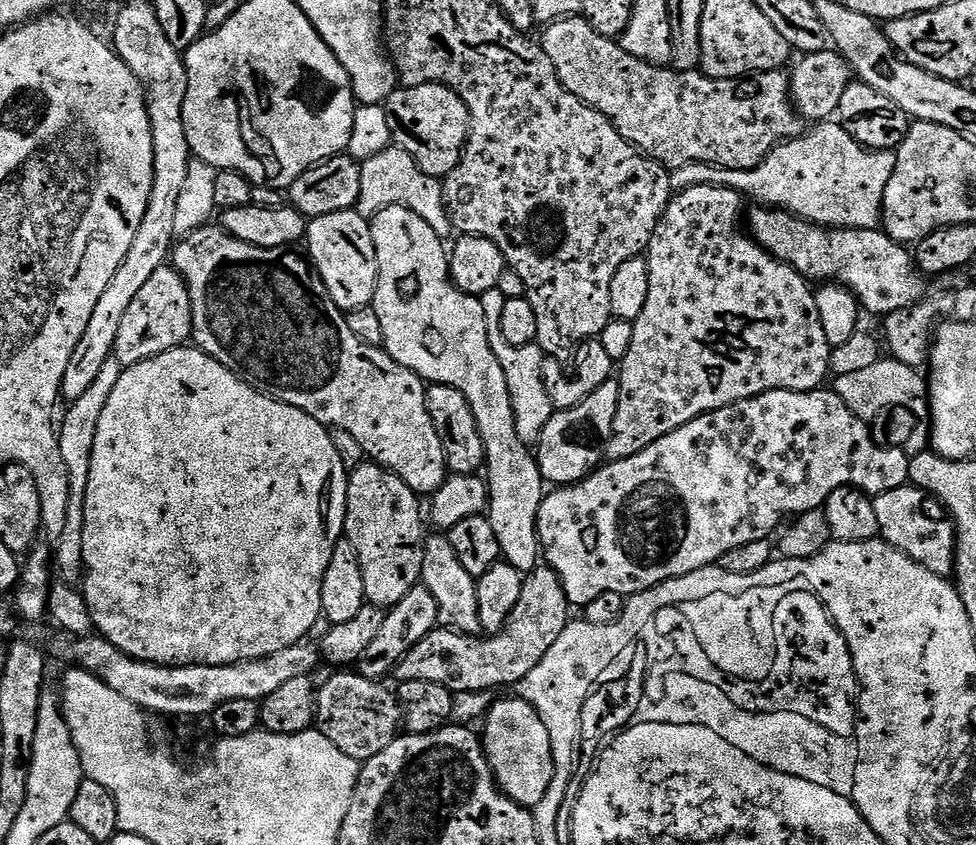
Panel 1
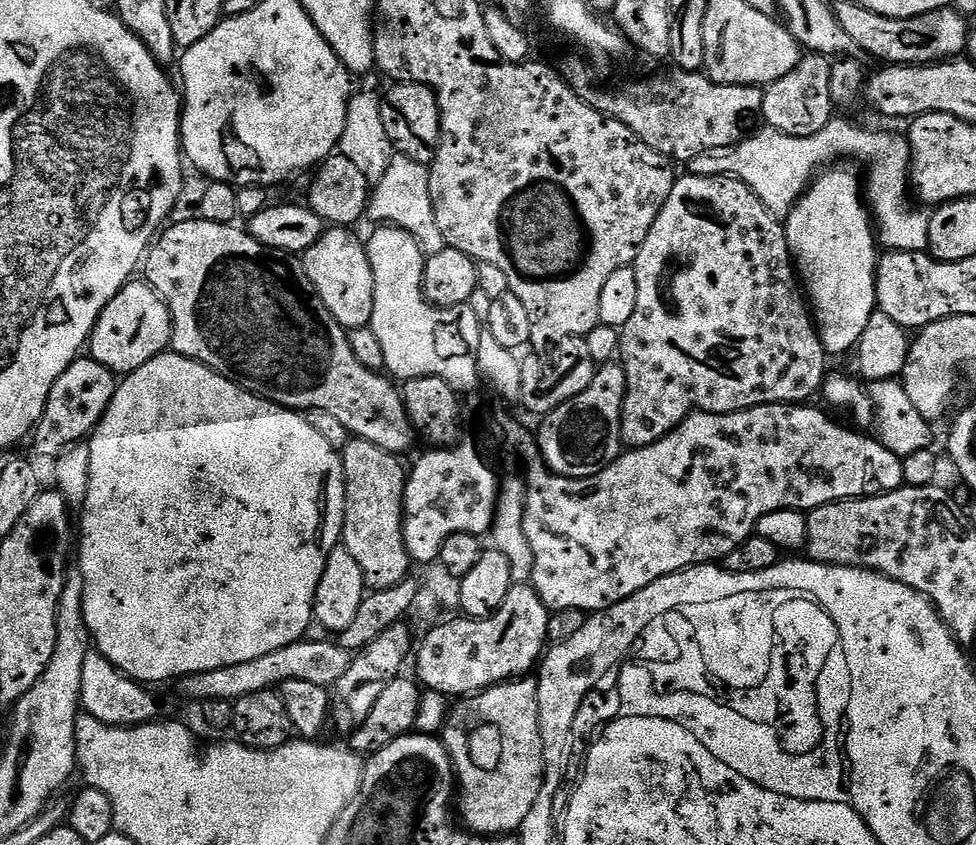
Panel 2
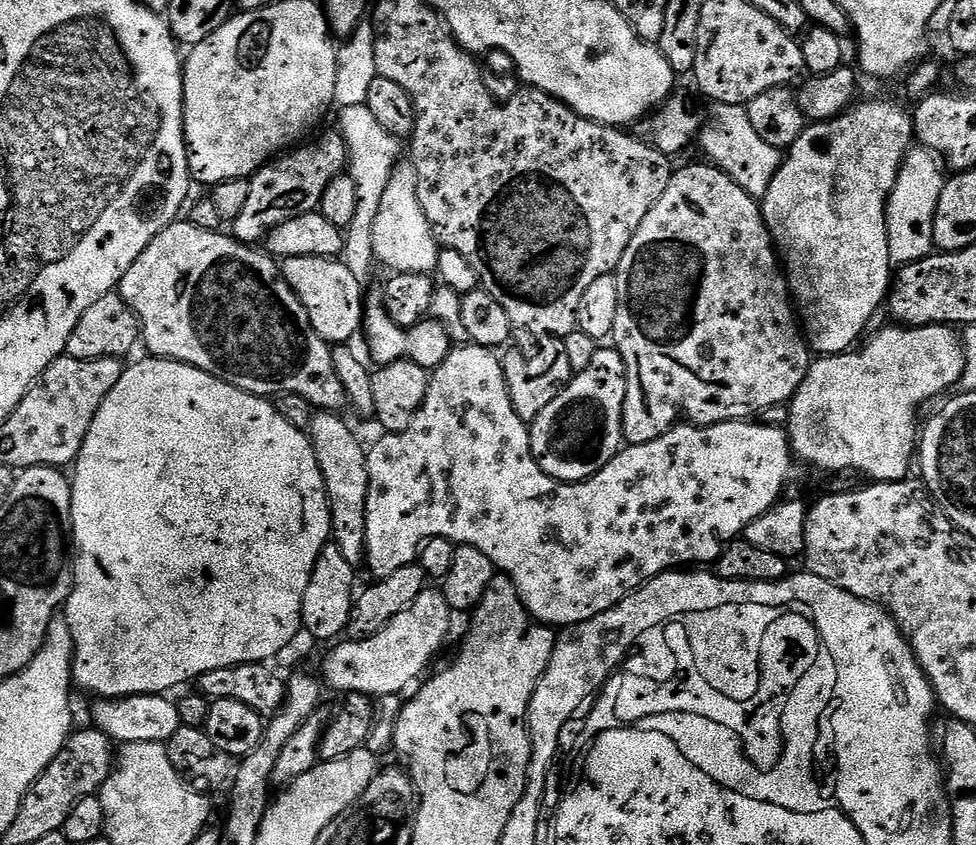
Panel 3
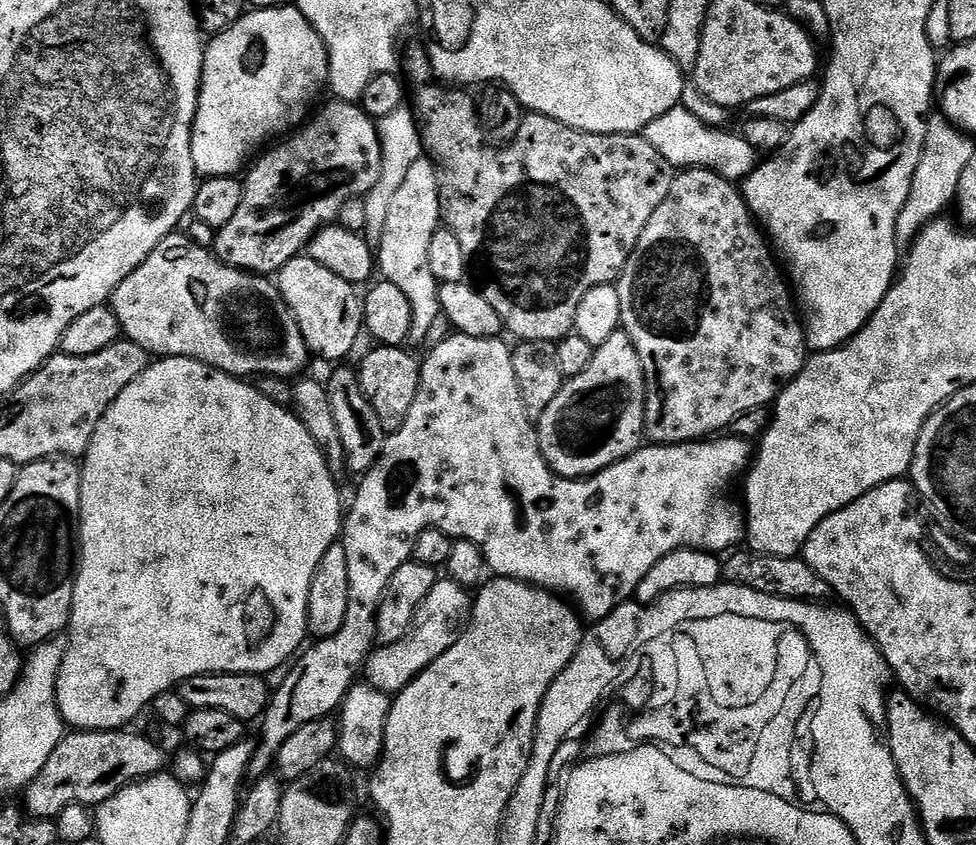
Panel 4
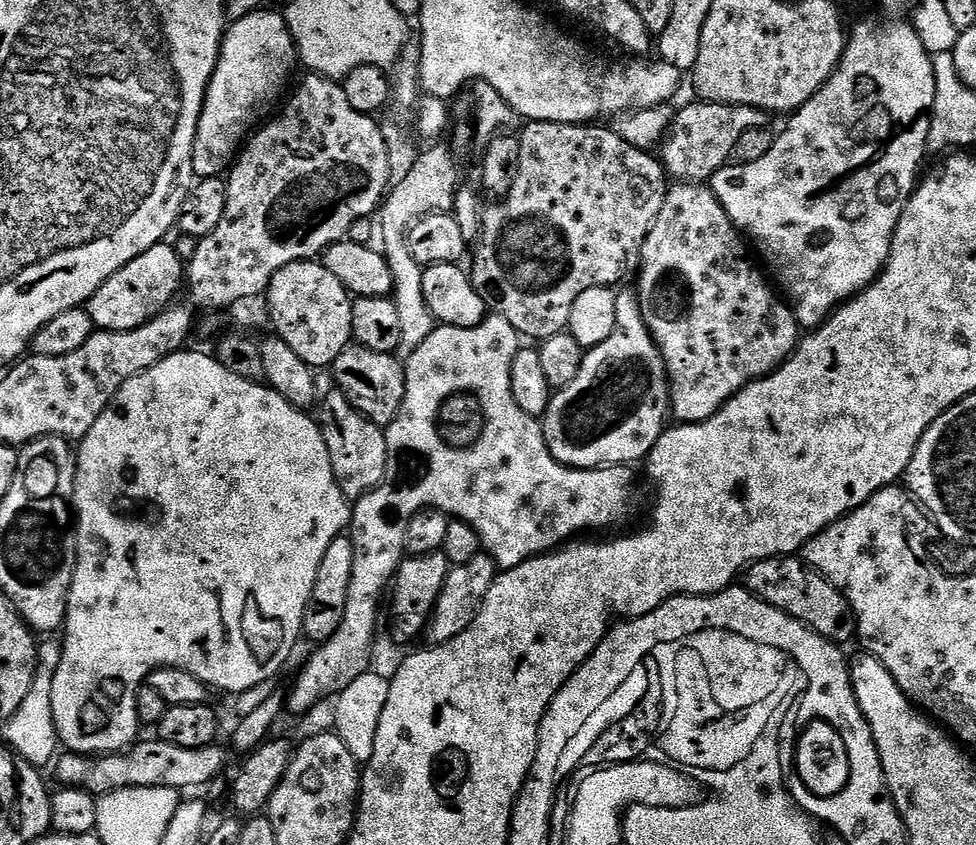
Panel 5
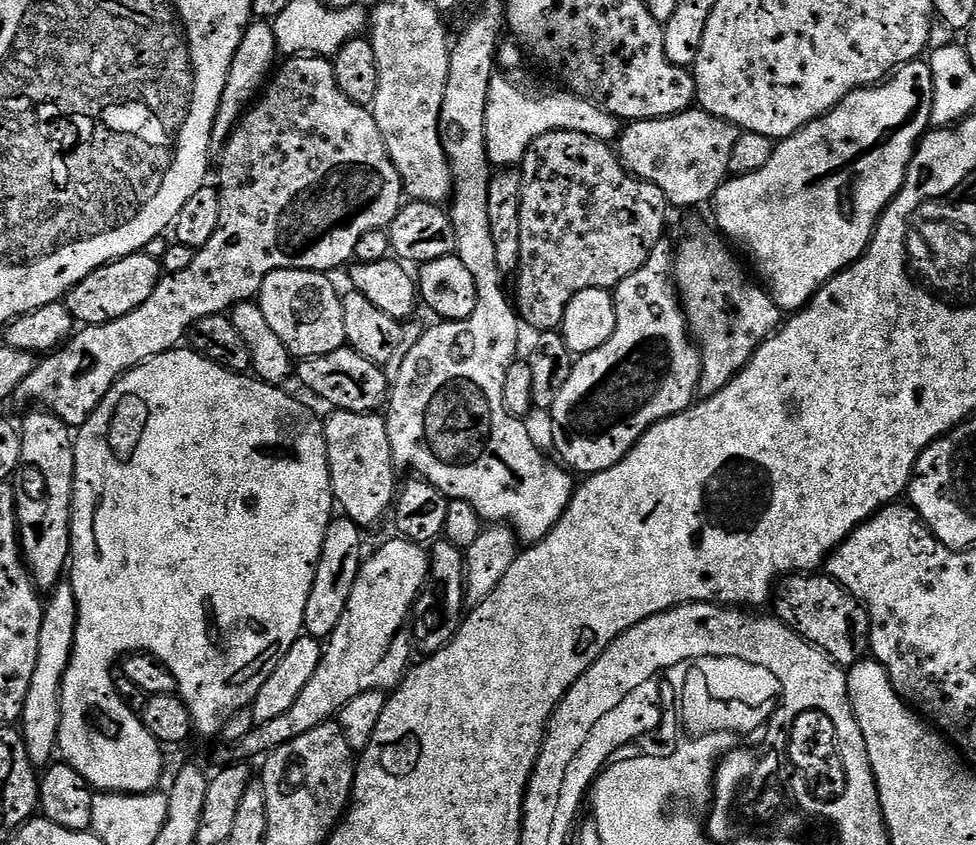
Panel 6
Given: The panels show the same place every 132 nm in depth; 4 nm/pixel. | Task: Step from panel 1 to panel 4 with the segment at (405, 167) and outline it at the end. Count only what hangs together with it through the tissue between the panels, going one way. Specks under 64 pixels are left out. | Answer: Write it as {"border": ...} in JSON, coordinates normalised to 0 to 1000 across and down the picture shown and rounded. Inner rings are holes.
{"border":[[[438,187],[424,192],[424,196],[416,205],[412,220],[405,226],[397,250],[395,270],[387,292],[387,322],[398,331],[416,353],[420,353],[422,368],[421,406],[432,406],[452,378],[451,347],[449,333],[439,317],[441,310],[441,282],[445,282],[447,271],[452,269],[451,253],[451,205],[446,194]]]}

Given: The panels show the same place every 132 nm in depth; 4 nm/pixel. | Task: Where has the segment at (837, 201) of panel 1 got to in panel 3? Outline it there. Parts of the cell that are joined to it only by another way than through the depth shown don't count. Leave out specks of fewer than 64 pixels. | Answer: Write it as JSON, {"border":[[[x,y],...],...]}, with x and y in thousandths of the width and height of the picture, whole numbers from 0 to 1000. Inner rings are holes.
{"border":[[[731,122],[728,127],[725,137],[723,133],[723,141],[715,157],[715,172],[726,185],[722,186],[733,198],[739,199],[749,213],[756,215],[756,220],[760,220],[764,230],[781,234],[787,228],[787,221],[793,215],[793,208],[799,200],[800,176],[789,173],[789,168],[785,168],[773,154],[763,124]],[[935,173],[926,183],[916,225],[910,236],[910,290],[915,314],[935,312],[956,302],[957,253],[961,234],[965,234],[969,204],[958,180],[946,173]]]}

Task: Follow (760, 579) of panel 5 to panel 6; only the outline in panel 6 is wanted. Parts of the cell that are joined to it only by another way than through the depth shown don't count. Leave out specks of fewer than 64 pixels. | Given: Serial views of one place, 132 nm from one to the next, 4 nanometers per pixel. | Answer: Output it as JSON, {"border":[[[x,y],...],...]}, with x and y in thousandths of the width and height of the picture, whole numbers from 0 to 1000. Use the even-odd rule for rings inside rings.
{"border":[[[813,679],[802,683],[793,697],[794,733],[817,748],[827,762],[833,762],[868,793],[890,775],[889,723],[880,710],[847,679]]]}

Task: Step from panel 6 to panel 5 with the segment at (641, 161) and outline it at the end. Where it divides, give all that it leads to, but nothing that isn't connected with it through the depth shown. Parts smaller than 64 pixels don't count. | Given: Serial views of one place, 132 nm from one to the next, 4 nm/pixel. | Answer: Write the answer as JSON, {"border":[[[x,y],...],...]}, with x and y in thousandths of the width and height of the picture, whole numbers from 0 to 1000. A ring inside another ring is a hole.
{"border":[[[712,122],[694,131],[693,138],[689,141],[689,149],[674,176],[676,193],[680,195],[685,209],[693,215],[728,214],[734,202],[751,188],[756,163],[760,163],[764,154],[785,151],[789,147],[788,134],[773,125]]]}

